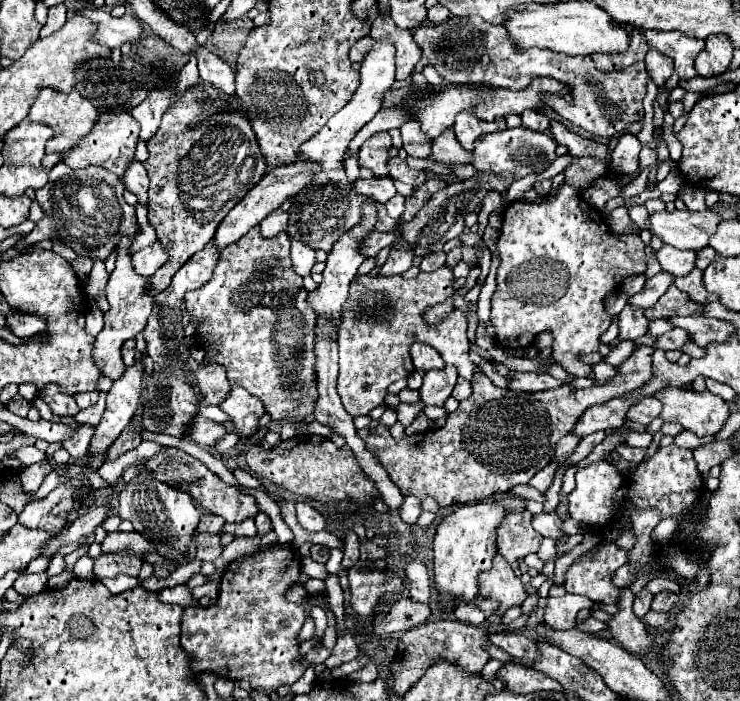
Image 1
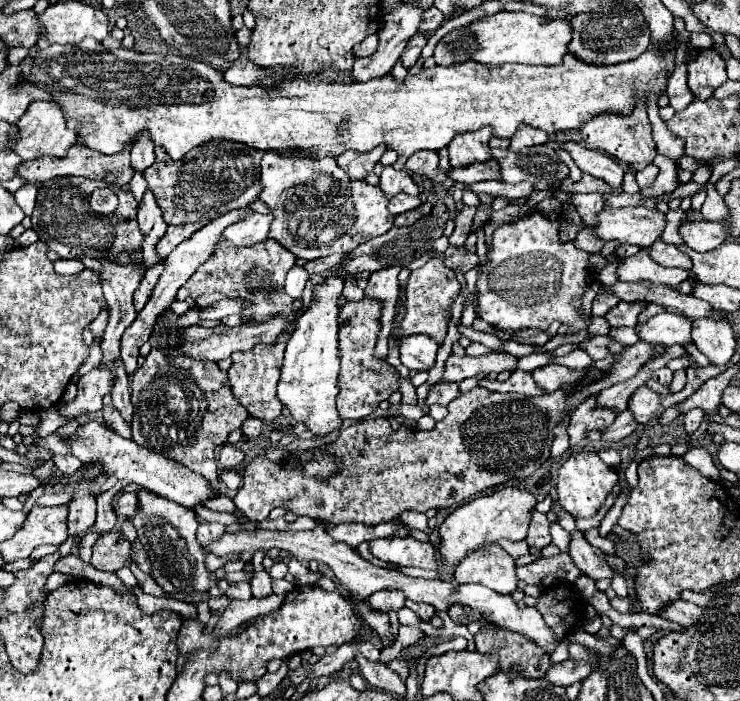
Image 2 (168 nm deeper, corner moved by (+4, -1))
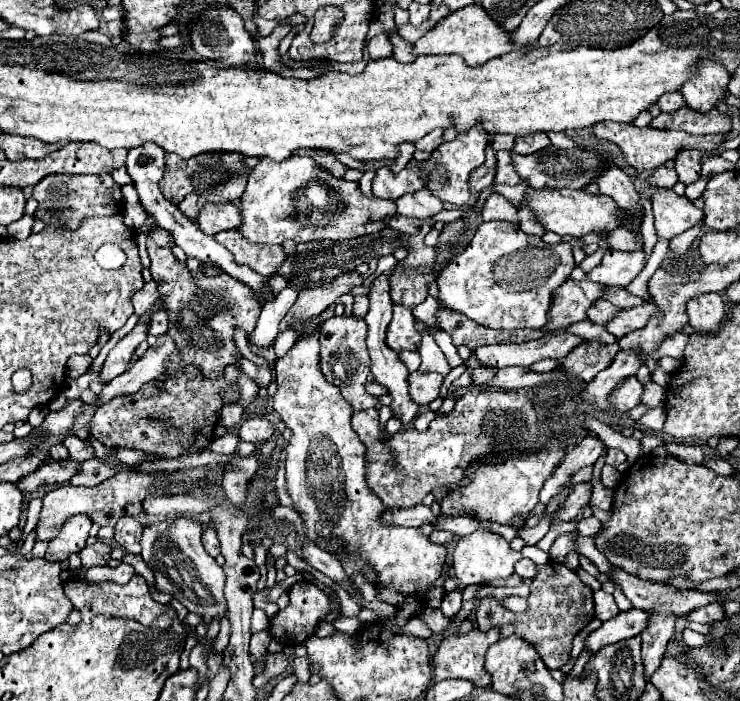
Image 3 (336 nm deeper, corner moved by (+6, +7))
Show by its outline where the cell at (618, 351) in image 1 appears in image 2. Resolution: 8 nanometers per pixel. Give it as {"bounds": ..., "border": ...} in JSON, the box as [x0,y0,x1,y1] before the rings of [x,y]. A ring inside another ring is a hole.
{"bounds":[552,349,592,369],"border":[[[574,349],[572,353],[568,353],[564,357],[554,357],[552,363],[556,363],[556,365],[568,365],[570,369],[582,369],[582,367],[590,367],[592,359],[588,357],[588,353],[584,353],[580,349]]]}

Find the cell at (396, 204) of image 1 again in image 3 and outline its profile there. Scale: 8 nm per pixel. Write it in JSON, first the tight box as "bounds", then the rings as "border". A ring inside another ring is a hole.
{"bounds":[396,187,444,219],"border":[[[422,187],[416,193],[408,193],[408,195],[402,195],[400,199],[396,199],[396,207],[398,207],[400,215],[418,217],[418,219],[434,217],[438,211],[444,209],[442,201],[436,195],[432,195],[426,187]]]}

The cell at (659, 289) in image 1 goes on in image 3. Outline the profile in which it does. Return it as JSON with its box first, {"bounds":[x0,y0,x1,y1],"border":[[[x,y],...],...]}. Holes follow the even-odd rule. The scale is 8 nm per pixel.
{"bounds":[588,299,622,325],"border":[[[600,299],[600,303],[596,303],[596,307],[592,307],[592,311],[588,313],[588,319],[596,325],[606,325],[608,321],[612,321],[622,309],[612,305],[610,301],[606,299]]]}

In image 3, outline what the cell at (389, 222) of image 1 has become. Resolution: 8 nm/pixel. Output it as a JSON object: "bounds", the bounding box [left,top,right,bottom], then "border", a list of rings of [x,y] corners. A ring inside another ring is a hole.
{"bounds":[240,157,396,245],"border":[[[260,157],[260,163],[248,175],[246,191],[242,193],[244,225],[240,233],[252,243],[282,245],[284,241],[308,243],[316,239],[348,239],[380,233],[392,215],[396,205],[390,199],[376,195],[366,197],[358,181],[346,181],[332,177],[324,167],[316,165],[312,157],[292,157],[276,163],[268,157]]]}

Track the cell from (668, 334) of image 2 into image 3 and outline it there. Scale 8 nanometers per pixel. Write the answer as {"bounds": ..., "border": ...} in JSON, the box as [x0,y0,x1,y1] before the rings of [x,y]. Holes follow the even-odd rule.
{"bounds":[606,303,660,339],"border":[[[642,303],[640,307],[632,307],[632,309],[622,309],[620,315],[616,315],[616,319],[612,319],[612,323],[606,325],[606,329],[616,337],[622,339],[624,335],[628,335],[630,331],[642,329],[652,317],[656,317],[660,313],[660,309],[654,303]]]}

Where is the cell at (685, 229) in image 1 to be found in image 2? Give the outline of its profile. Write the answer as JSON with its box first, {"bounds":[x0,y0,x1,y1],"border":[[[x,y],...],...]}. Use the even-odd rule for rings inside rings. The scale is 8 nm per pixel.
{"bounds":[592,207,666,247],"border":[[[602,207],[592,233],[602,241],[618,241],[638,247],[650,247],[660,239],[666,219],[660,211],[648,211],[644,207]]]}

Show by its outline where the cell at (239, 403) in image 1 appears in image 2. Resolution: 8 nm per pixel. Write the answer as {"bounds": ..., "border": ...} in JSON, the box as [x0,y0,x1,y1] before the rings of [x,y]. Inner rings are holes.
{"bounds":[242,417,262,439],"border":[[[248,417],[248,419],[242,423],[242,433],[244,433],[248,439],[256,439],[256,437],[262,433],[262,421],[256,419],[256,417]]]}

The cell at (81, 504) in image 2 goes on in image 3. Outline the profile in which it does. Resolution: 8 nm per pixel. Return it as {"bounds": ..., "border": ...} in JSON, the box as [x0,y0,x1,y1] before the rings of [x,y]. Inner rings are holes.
{"bounds":[44,515,92,561],"border":[[[74,515],[66,519],[58,535],[48,541],[48,551],[44,557],[48,557],[48,561],[68,559],[70,553],[80,551],[86,545],[90,527],[92,527],[92,521],[88,515]]]}

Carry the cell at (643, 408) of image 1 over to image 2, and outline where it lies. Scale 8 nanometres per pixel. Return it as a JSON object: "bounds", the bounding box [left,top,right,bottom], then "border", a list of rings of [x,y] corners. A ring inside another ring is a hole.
{"bounds":[602,411,638,443],"border":[[[622,411],[622,413],[616,417],[616,421],[614,421],[608,429],[602,431],[602,441],[604,441],[604,443],[620,441],[620,439],[628,437],[630,433],[634,433],[636,427],[638,427],[638,423],[634,421],[632,413],[630,413],[630,411]]]}

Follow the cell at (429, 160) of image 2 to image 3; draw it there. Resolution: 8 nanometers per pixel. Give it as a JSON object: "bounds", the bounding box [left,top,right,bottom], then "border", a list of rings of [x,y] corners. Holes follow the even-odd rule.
{"bounds":[416,129,442,151],"border":[[[434,129],[428,135],[424,135],[420,141],[416,141],[416,149],[420,151],[434,151],[442,143],[442,131]]]}

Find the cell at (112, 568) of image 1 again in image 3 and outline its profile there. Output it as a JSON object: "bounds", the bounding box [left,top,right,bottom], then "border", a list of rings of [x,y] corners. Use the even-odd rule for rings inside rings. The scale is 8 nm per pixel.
{"bounds":[80,539,112,567],"border":[[[96,539],[92,545],[86,545],[80,551],[82,557],[82,567],[96,567],[96,565],[108,565],[110,553],[112,553],[112,543],[106,543],[102,539]]]}

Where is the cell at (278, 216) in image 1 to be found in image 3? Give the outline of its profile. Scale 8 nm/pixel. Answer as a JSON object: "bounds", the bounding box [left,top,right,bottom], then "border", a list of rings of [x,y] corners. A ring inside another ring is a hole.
{"bounds":[198,203,242,235],"border":[[[208,203],[204,211],[198,217],[198,227],[206,235],[216,235],[218,231],[226,229],[238,229],[242,223],[242,211],[236,205],[226,205],[226,207],[216,207],[214,203]]]}

